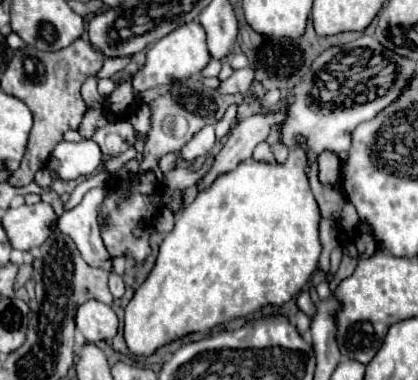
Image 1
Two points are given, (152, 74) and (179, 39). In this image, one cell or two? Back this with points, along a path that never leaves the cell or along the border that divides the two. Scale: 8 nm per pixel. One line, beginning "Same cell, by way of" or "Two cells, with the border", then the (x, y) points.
Same cell, by way of (161, 70)

